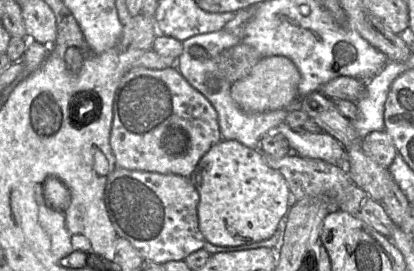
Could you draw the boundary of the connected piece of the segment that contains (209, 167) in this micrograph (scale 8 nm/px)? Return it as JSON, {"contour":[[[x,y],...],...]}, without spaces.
{"contour":[[[236,140],[215,144],[199,161],[189,177],[199,193],[199,229],[207,242],[216,246],[241,246],[271,238],[284,223],[290,209],[291,193],[285,178],[272,169],[261,151],[251,149]]]}

